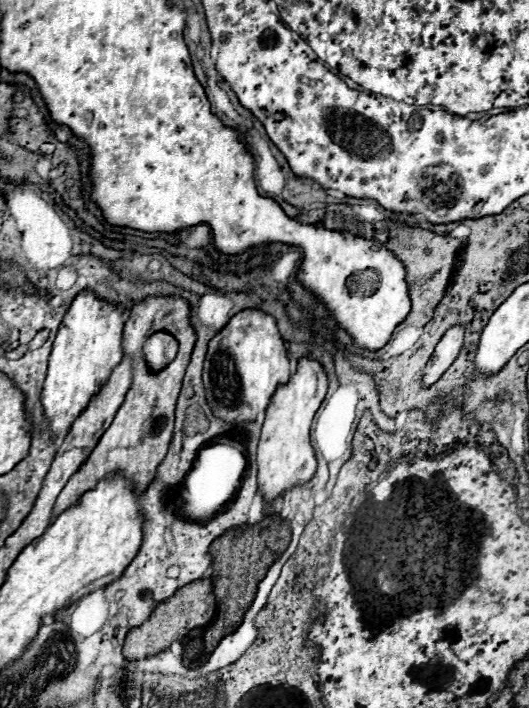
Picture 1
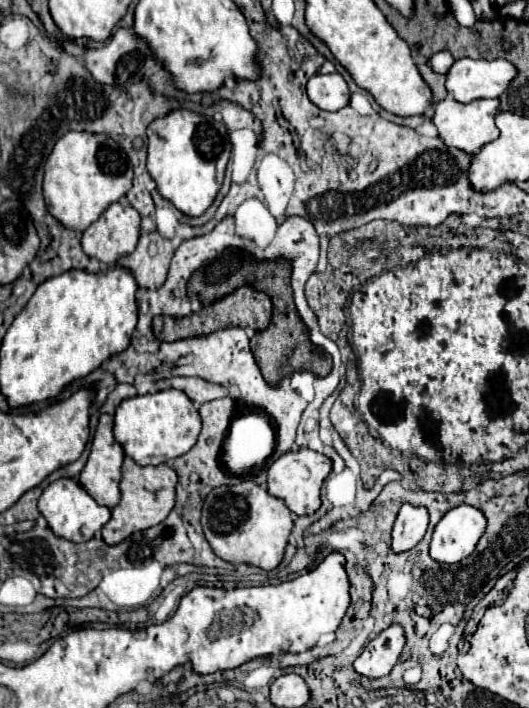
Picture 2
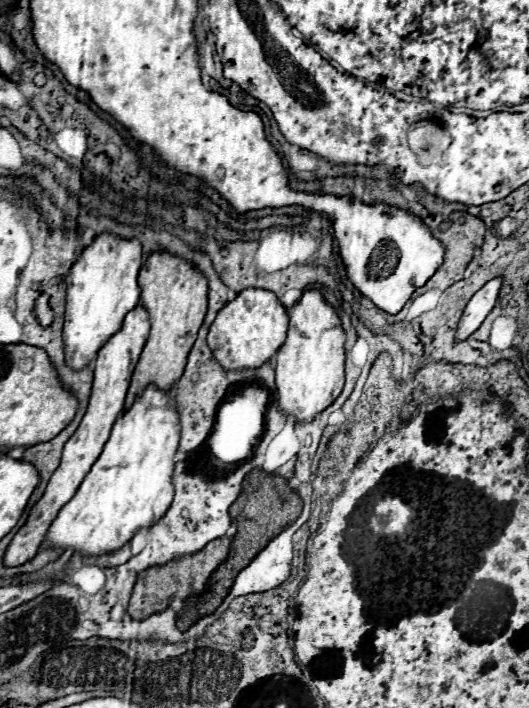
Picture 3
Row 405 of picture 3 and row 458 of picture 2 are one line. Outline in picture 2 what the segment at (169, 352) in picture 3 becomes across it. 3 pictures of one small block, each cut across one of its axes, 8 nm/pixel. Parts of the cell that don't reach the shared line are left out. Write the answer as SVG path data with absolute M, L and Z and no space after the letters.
M126 456L124 466L122 466L122 482L120 482L122 500L120 500L118 506L112 508L112 518L102 528L104 542L110 544L110 546L120 544L130 534L160 524L170 514L170 510L174 508L176 482L178 482L178 476L176 476L174 468L170 468L168 464L140 466L130 456Z

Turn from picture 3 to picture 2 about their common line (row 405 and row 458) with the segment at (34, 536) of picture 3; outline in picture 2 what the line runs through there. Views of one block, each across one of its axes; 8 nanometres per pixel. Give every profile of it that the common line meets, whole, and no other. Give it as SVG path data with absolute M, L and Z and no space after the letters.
M102 414L96 434L94 434L94 442L92 442L92 450L88 456L88 462L80 474L80 484L82 488L102 506L114 508L120 502L120 478L122 478L122 462L124 462L124 448L116 442L114 438L114 418L110 414Z

